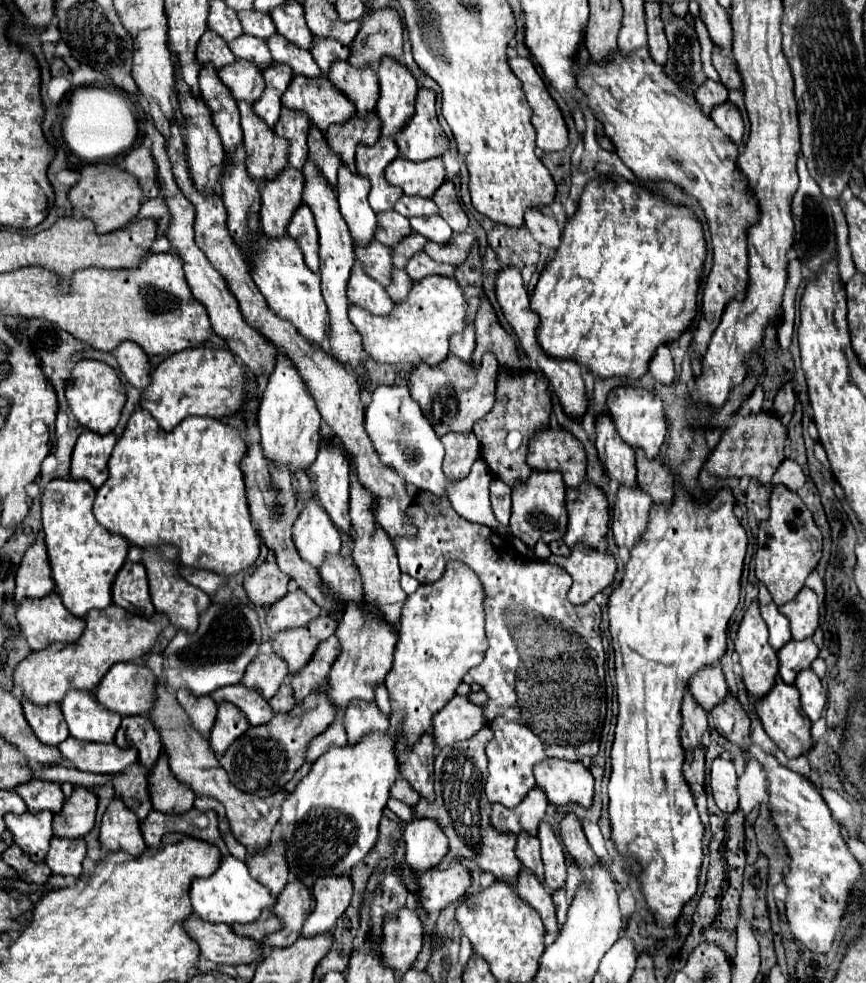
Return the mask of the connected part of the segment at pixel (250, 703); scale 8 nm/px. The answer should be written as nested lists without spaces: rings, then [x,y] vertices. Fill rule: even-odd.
[[[231,685],[231,687],[221,687],[219,691],[213,691],[211,697],[219,703],[219,701],[231,701],[235,703],[249,719],[251,725],[263,725],[267,723],[267,719],[271,719],[275,713],[271,711],[271,705],[267,699],[263,699],[257,691],[251,691],[247,687],[239,685]]]

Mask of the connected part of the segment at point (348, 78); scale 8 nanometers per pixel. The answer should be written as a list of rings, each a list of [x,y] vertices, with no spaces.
[[[331,63],[331,71],[327,73],[331,83],[341,89],[353,103],[359,115],[367,115],[379,97],[379,81],[375,71],[359,71],[359,67],[351,67],[351,63]]]

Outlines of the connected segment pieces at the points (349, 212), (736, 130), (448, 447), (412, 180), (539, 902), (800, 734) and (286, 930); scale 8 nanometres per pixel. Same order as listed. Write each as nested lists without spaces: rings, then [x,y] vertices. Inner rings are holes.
[[[339,167],[339,179],[337,179],[337,197],[341,213],[349,225],[351,237],[355,245],[367,245],[375,237],[377,229],[377,217],[375,211],[371,211],[371,205],[367,201],[369,195],[369,179],[365,179],[359,173],[353,173],[349,167]]]
[[[731,101],[721,103],[719,107],[715,107],[715,111],[711,111],[711,119],[715,121],[715,125],[725,135],[729,135],[735,143],[741,143],[741,137],[743,137],[743,119],[739,115],[739,109]]]
[[[447,433],[441,437],[445,445],[445,461],[443,461],[443,473],[447,473],[449,479],[465,478],[472,465],[479,456],[479,441],[477,437],[469,433]]]
[[[399,155],[385,169],[385,177],[391,185],[401,187],[405,195],[433,197],[437,187],[445,181],[445,167],[441,157],[427,159],[427,163],[411,163]]]
[[[521,867],[519,871],[519,879],[517,879],[517,893],[527,899],[527,903],[531,903],[533,909],[537,909],[537,913],[543,919],[545,929],[551,931],[559,931],[557,927],[557,919],[555,919],[555,907],[553,907],[553,899],[551,893],[545,889],[543,883],[539,883],[539,879],[535,879],[535,875],[531,875],[531,871],[527,871],[527,867]]]
[[[777,677],[775,687],[759,701],[755,701],[757,713],[763,721],[763,727],[767,731],[767,735],[777,743],[777,747],[789,757],[789,759],[797,759],[801,755],[805,755],[813,743],[811,743],[811,721],[805,719],[803,711],[801,711],[801,701],[799,701],[799,691],[795,691],[793,685],[785,685],[781,677]]]
[[[287,883],[287,887],[279,893],[273,913],[283,921],[283,929],[275,935],[267,935],[263,939],[263,949],[269,951],[273,947],[289,947],[297,941],[299,931],[313,909],[313,895],[303,883]]]

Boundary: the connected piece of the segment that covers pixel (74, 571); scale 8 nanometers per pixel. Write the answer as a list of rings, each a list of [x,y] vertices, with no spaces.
[[[51,479],[41,495],[43,533],[53,567],[53,581],[63,605],[75,617],[85,617],[89,609],[103,609],[111,603],[111,583],[129,551],[123,535],[111,535],[95,519],[93,499],[95,489],[85,479]]]

